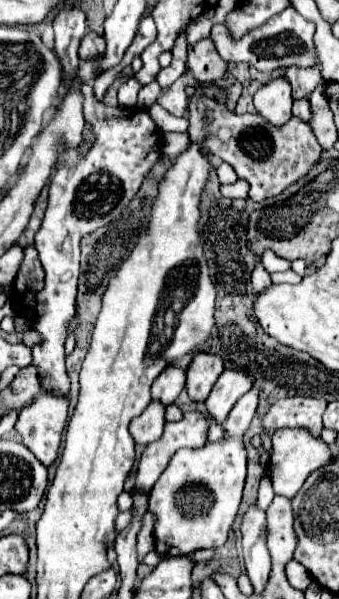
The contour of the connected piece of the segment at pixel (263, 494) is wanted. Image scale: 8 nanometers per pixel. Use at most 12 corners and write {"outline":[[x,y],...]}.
{"outline":[[262,478],[258,506],[264,510],[272,500],[270,482]]}

